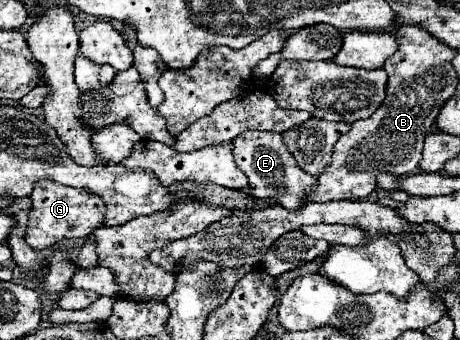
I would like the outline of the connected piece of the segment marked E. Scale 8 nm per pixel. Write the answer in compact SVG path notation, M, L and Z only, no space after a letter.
M246 130L240 136L236 136L232 144L234 144L234 154L236 154L236 164L248 176L254 196L276 198L280 206L286 210L298 210L302 206L304 194L316 184L316 178L296 166L296 160L292 158L292 154L288 154L288 148L284 146L282 134Z

